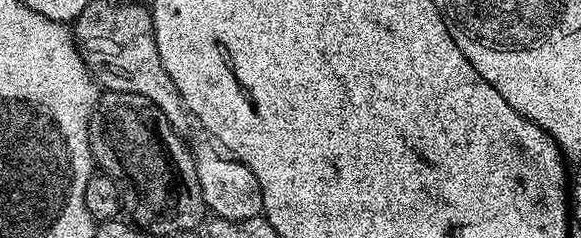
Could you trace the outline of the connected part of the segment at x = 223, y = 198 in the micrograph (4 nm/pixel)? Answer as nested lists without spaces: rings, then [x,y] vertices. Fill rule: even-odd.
[[[203,137],[196,143],[193,141],[190,149],[198,172],[198,184],[202,184],[202,200],[205,207],[215,217],[225,218],[231,222],[261,217],[264,212],[262,188],[258,184],[258,180],[254,180],[254,172],[250,172],[250,168],[246,168],[246,164],[238,161],[215,138]]]

